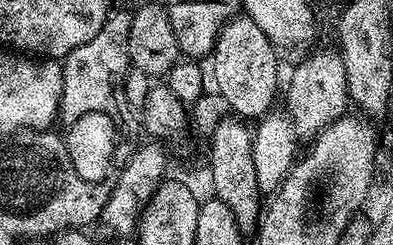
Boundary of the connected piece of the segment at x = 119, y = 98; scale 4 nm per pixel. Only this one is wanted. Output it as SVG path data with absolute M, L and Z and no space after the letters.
M115 19L108 20L106 26L89 43L81 43L68 57L62 58L63 84L67 86L67 98L61 106L62 116L78 118L83 113L117 113L128 112L129 106L125 99L125 79L129 72L126 56L107 57L107 36L115 37L121 33L121 25Z

